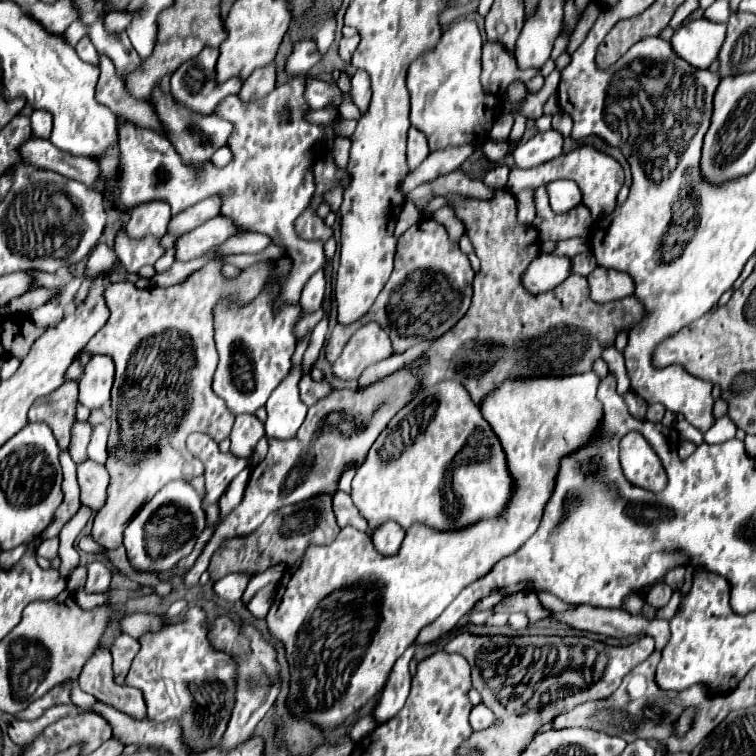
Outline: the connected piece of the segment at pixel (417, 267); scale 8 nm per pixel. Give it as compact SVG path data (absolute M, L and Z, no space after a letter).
M423 219L415 223L399 237L393 275L379 293L373 309L367 311L363 321L357 321L355 325L349 325L347 329L343 329L343 325L337 325L333 329L325 349L327 361L333 363L343 351L349 337L369 321L379 323L387 331L395 353L401 353L417 345L419 341L433 341L441 337L467 313L473 293L473 275L475 273L467 255L459 249L457 243L449 239L443 225L439 225L435 219Z

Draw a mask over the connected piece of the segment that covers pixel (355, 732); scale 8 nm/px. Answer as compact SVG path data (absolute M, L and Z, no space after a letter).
M367 715L367 717L361 717L361 719L351 727L349 737L357 743L357 741L361 741L367 733L371 733L373 729L375 729L375 719L373 719L373 715Z

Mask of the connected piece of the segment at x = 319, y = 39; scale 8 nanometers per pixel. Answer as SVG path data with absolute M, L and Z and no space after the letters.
M329 20L323 27L321 27L315 34L315 42L321 55L324 55L334 41L336 30L336 22Z

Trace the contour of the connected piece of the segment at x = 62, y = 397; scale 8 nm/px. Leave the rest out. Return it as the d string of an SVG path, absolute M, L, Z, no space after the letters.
M67 381L55 393L41 397L29 409L29 421L45 423L53 431L59 449L65 451L71 439L71 427L75 423L75 409L77 409L77 381Z

